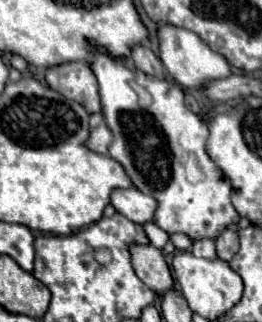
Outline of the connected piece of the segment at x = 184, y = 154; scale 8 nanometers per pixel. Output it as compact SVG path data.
M100 51L92 71L100 85L102 113L114 135L110 157L126 169L136 189L158 201L156 225L170 235L184 233L200 241L216 239L230 223L238 223L240 215L230 201L232 185L204 149L208 125L186 109L180 85L132 71Z

